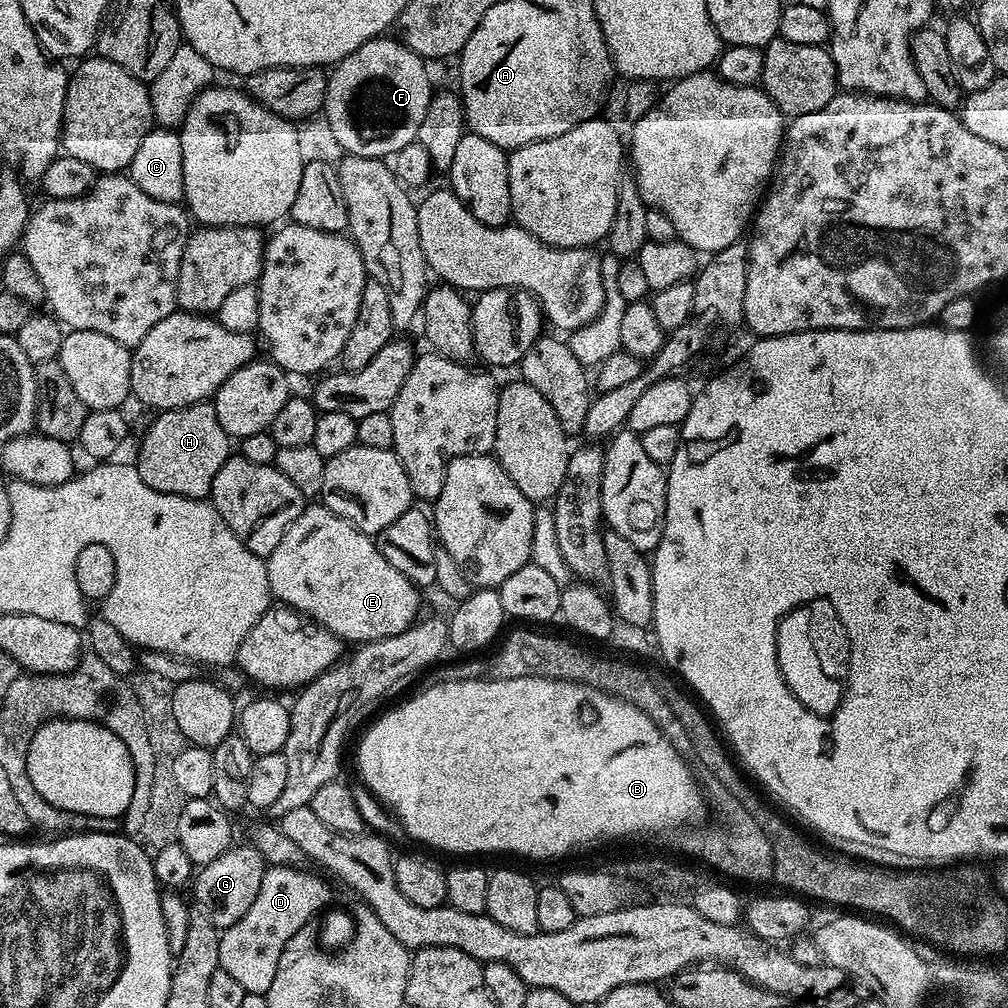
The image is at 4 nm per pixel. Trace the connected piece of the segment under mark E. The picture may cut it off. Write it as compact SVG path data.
M312 502L304 507L302 514L290 522L282 542L266 557L268 565L268 591L279 603L304 613L309 620L340 637L341 641L367 642L397 636L407 632L417 623L420 612L421 589L394 570L386 558L376 549L376 541L369 533L358 530L350 522L334 515L323 503Z

